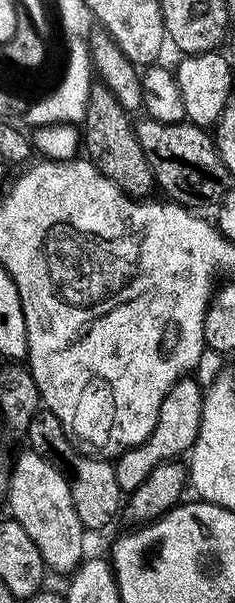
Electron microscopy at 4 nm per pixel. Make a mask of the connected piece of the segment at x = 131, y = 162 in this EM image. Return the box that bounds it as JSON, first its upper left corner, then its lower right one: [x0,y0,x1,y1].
[82,82,157,198]

